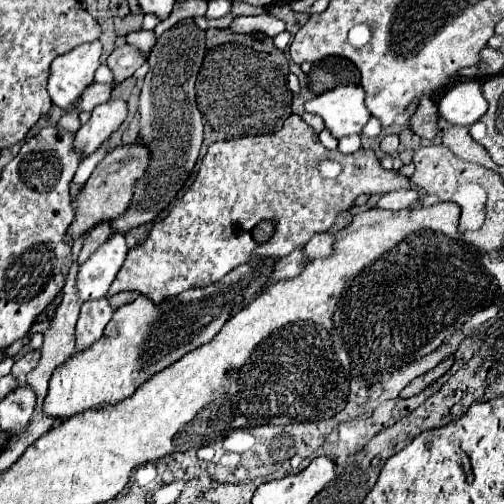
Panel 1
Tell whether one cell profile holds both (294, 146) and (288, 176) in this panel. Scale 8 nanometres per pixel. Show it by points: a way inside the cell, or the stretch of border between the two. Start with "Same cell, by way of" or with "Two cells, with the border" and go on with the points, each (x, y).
Same cell, by way of (292, 162)

